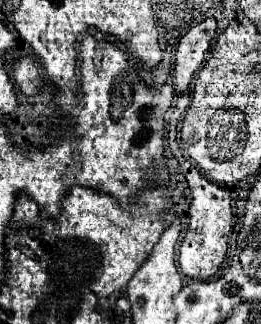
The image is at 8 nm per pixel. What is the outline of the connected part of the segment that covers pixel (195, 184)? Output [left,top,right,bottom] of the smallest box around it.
[169,126,234,280]

